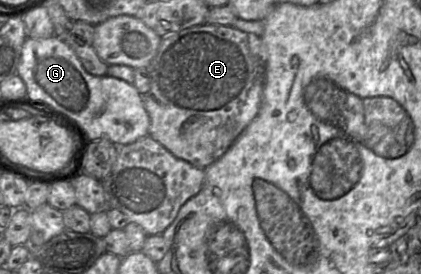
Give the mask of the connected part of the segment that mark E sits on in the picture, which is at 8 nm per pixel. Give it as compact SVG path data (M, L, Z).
M204 23L162 37L157 54L148 66L151 88L142 95L150 119L149 135L175 157L206 169L226 153L258 114L265 69L262 37L234 26Z

